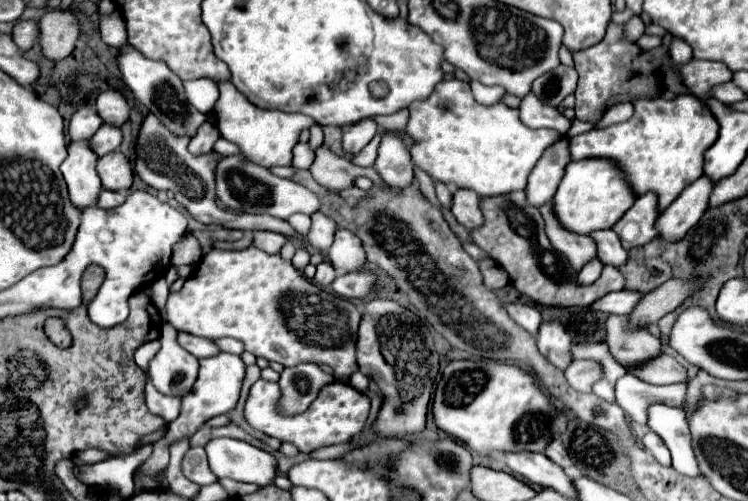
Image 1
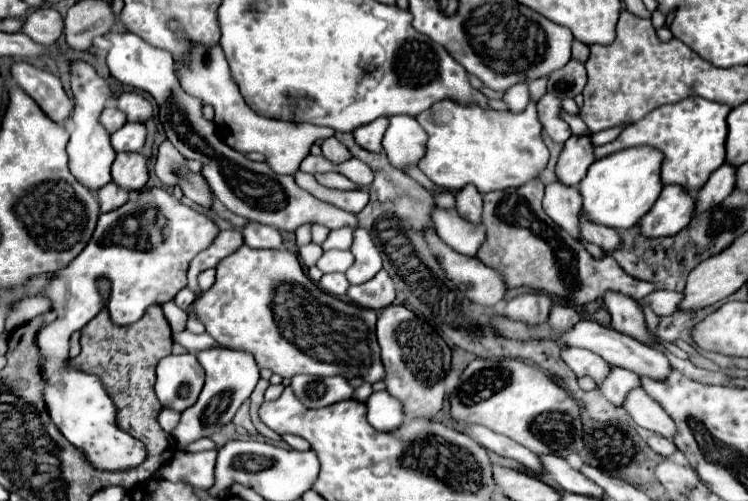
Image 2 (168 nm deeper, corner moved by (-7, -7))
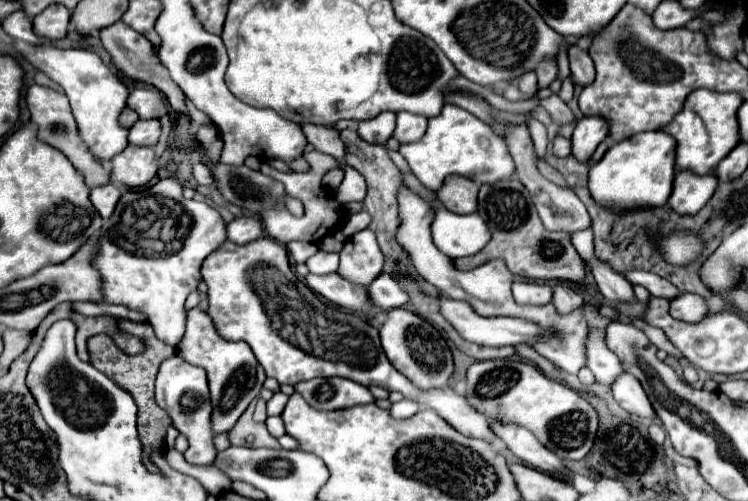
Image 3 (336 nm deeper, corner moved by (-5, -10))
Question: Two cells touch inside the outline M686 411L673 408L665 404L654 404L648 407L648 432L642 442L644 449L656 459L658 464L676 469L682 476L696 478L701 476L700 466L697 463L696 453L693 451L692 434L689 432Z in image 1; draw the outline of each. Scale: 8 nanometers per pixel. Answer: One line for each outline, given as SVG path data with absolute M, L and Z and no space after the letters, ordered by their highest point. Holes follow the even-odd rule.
M665 404L648 407L648 427L664 440L671 452L671 468L682 476L701 476L696 453L693 451L692 434L689 432L686 411Z
M648 432L644 438L644 449L656 459L658 464L671 467L671 452L668 451L664 440L657 436L655 432Z

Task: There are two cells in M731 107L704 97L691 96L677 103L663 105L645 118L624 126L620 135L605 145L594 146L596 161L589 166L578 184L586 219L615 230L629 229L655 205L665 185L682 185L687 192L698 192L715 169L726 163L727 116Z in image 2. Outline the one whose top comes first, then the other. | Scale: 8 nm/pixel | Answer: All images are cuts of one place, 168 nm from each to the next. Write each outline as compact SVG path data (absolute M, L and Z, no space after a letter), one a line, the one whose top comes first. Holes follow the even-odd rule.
M691 96L663 105L645 118L624 126L620 135L605 145L594 146L596 159L611 156L629 147L655 147L664 156L661 169L663 186L682 185L687 192L698 192L715 169L726 163L727 116L731 107L704 97Z
M641 145L596 159L589 166L585 178L578 184L585 218L615 230L638 225L655 205L664 187L661 177L663 158L661 151L655 147Z

